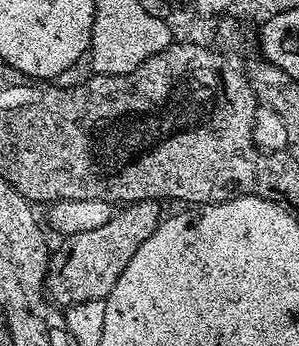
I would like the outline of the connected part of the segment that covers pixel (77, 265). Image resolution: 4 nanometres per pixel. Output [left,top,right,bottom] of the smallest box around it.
[45,199,161,309]

